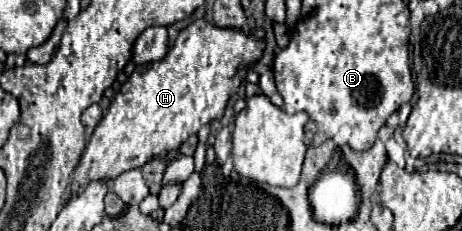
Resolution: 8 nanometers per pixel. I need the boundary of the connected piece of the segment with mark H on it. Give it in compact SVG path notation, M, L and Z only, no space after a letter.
M204 19L190 23L164 59L138 65L120 87L80 157L70 191L80 193L88 181L108 181L128 169L142 167L154 155L178 149L202 125L222 119L230 95L236 93L250 63L260 61L264 47L264 29L244 33L212 23L206 29Z

